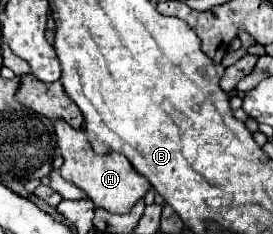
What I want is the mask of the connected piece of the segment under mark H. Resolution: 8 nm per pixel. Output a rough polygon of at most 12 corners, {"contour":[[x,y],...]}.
{"contour":[[53,120],[61,176],[109,212],[151,188],[123,154],[97,154]]}

